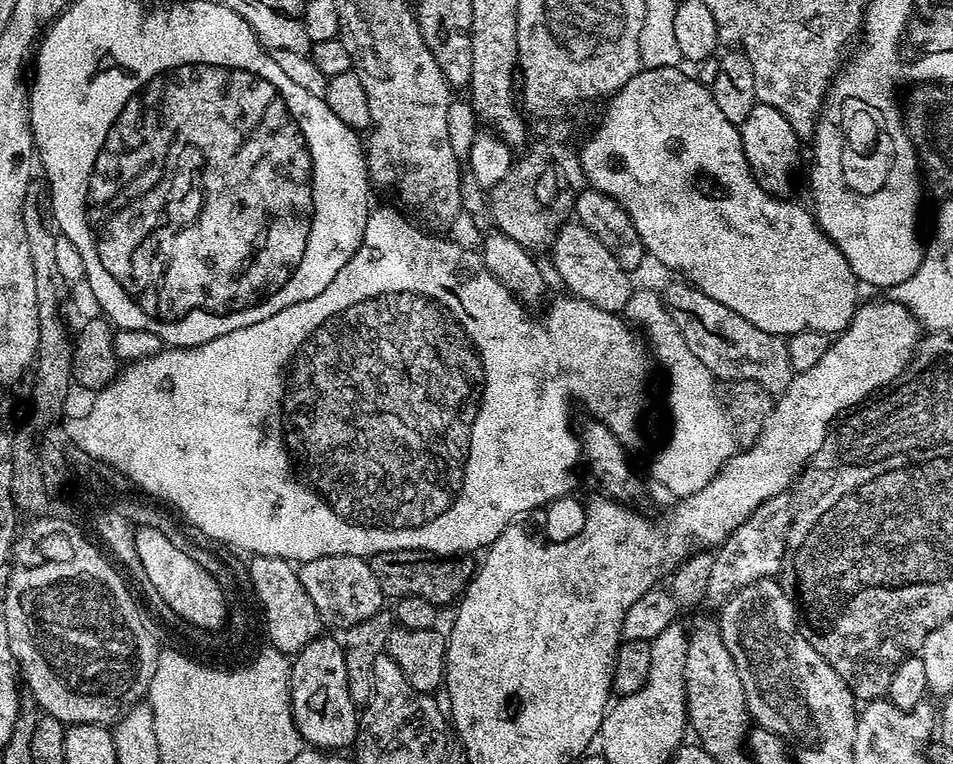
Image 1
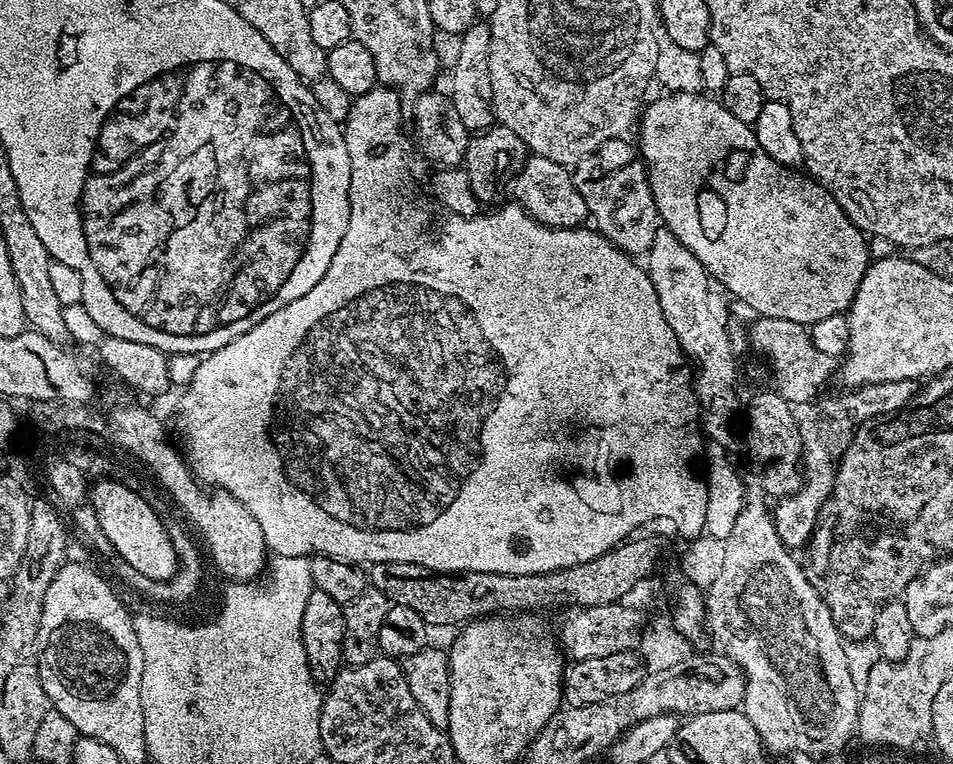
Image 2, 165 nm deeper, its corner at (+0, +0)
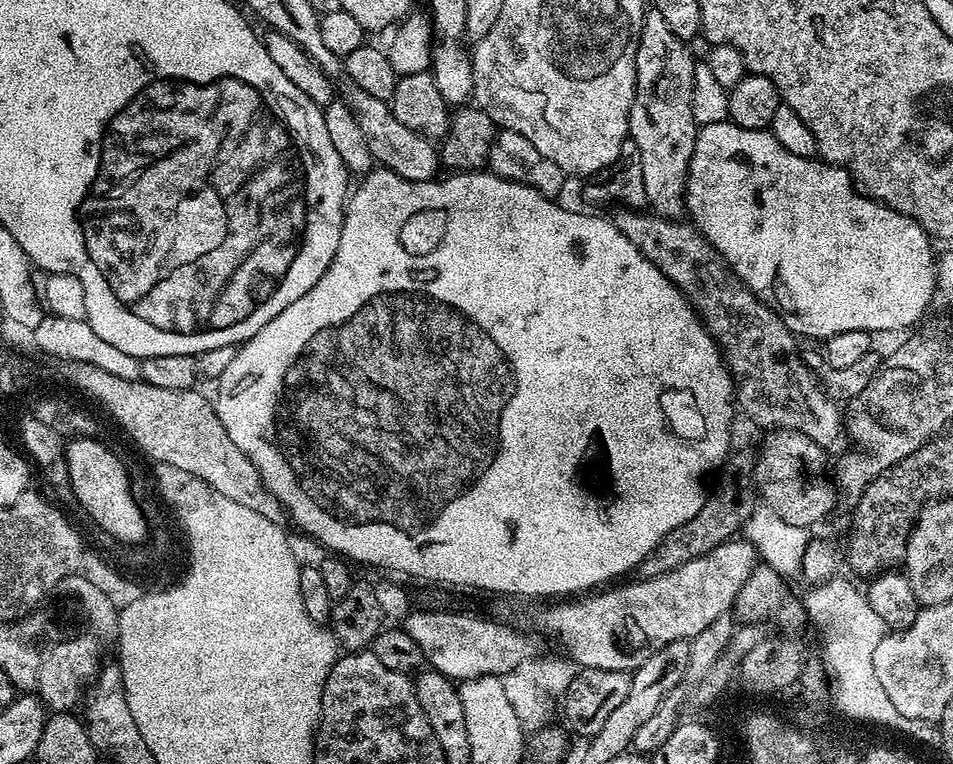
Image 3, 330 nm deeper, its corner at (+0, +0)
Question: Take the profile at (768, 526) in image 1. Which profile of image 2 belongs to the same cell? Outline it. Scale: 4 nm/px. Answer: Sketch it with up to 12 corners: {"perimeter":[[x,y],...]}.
{"perimeter":[[915,380],[863,384],[798,412],[802,483],[772,521],[790,550],[812,538],[836,465],[873,418],[913,403]]}

